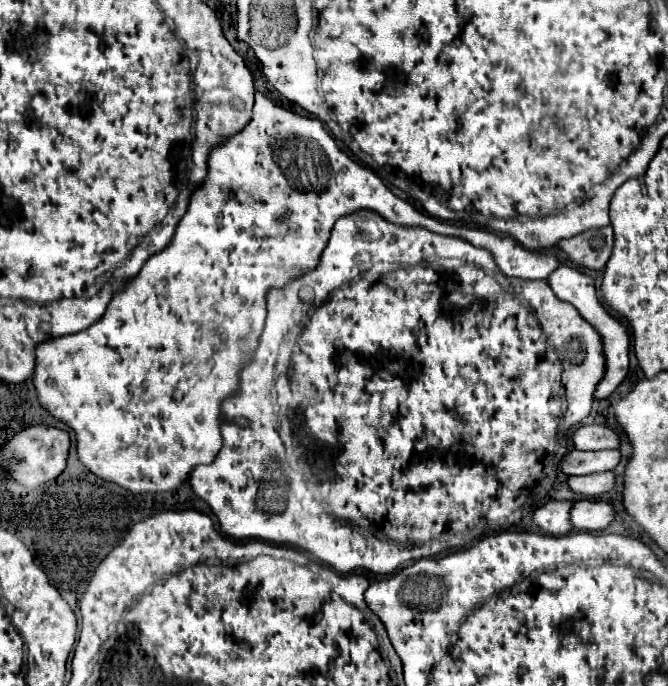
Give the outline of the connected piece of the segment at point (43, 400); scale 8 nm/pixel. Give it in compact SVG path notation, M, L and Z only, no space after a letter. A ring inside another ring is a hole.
M256 92L256 104L254 104L254 114L252 120L234 136L230 136L228 140L220 142L220 146L214 146L212 152L208 154L208 174L204 178L204 182L192 192L190 196L190 204L186 214L182 216L182 220L176 226L174 238L172 242L150 256L150 260L146 260L146 264L140 270L140 278L134 276L130 280L126 280L124 290L116 292L104 312L104 316L98 320L98 324L92 324L90 328L64 336L64 338L54 338L54 340L64 340L64 342L40 342L36 346L36 368L34 368L34 376L32 376L32 384L34 390L38 394L38 402L40 406L52 414L58 422L64 422L76 436L76 452L80 462L98 478L106 480L106 482L114 482L134 494L146 494L146 492L168 492L174 490L178 486L182 486L190 472L200 466L200 464L210 464L218 450L222 448L222 434L220 434L220 424L222 424L222 416L220 416L220 406L224 402L224 398L228 398L232 392L238 392L239 389L239 373L241 371L240 352L248 351L253 347L253 353L258 345L258 338L264 328L264 320L266 320L266 294L272 288L284 288L288 286L290 280L304 276L306 272L312 272L312 268L318 266L320 256L328 244L330 238L330 230L336 224L338 218L348 216L352 212L358 210L372 210L378 216L384 216L384 220L396 224L396 226L410 226L410 228L426 228L430 232L436 234L444 234L444 236L454 236L454 238L462 238L468 240L472 246L484 248L488 252L492 252L500 272L504 276L514 276L514 278L522 278L522 280L546 280L556 268L558 268L558 258L550 252L534 252L534 250L526 250L522 244L518 244L514 238L508 236L496 236L494 232L488 232L484 228L468 228L468 226L456 226L456 224L448 224L442 220L436 220L428 214L418 212L412 204L400 200L398 196L394 196L386 184L366 166L360 166L358 162L354 162L352 158L348 158L348 154L344 154L342 150L338 150L334 138L322 128L322 122L318 118L308 118L308 116L300 116L294 114L282 106L276 106L270 98L266 98L264 94ZM218 346L226 346L226 352L216 354Z

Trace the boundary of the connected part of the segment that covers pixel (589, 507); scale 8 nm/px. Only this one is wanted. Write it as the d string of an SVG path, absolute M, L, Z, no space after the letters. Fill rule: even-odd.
M578 500L570 510L570 522L574 530L604 530L614 520L614 508L608 502Z

